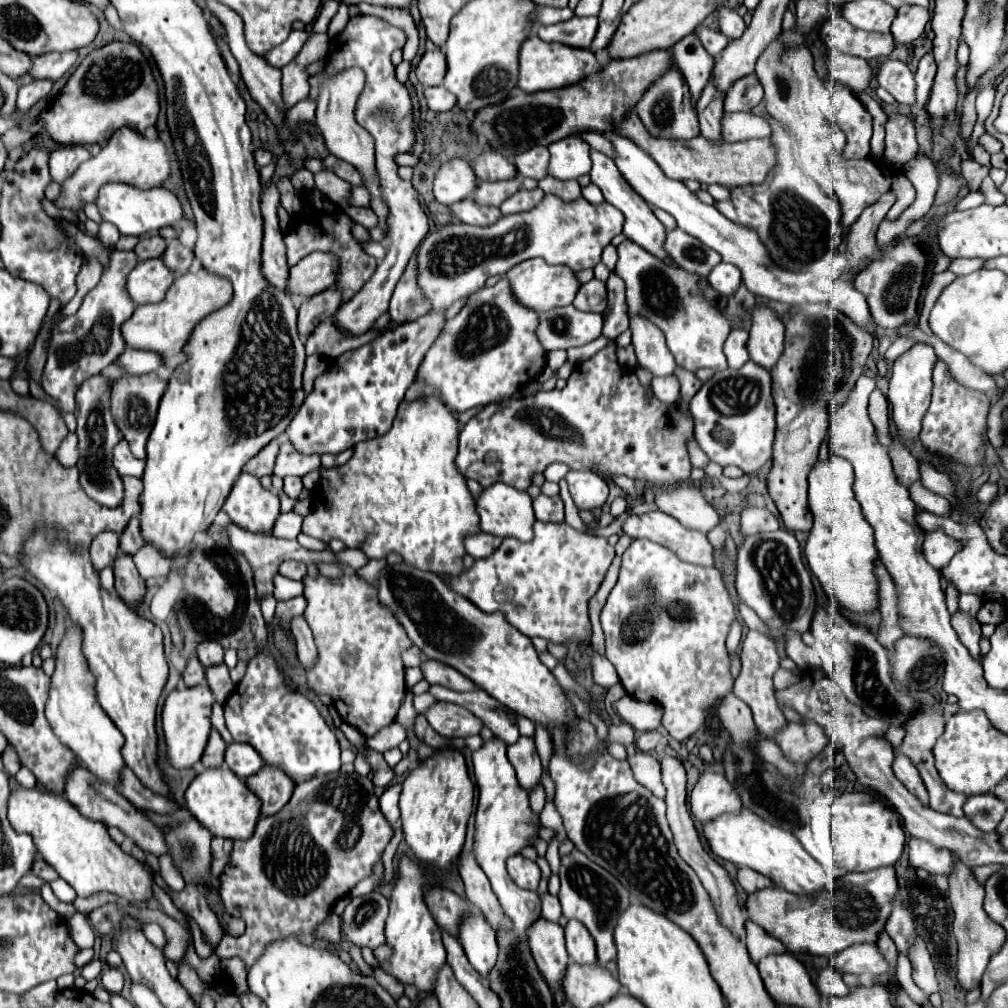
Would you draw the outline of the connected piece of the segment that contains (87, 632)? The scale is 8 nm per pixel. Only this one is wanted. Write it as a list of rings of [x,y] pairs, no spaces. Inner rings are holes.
[[[42,529],[26,541],[24,553],[24,567],[62,599],[70,623],[78,623],[82,627],[82,651],[88,659],[92,675],[96,677],[96,697],[126,739],[122,747],[126,767],[134,771],[144,787],[174,801],[174,795],[168,791],[170,787],[166,777],[158,767],[156,707],[168,681],[162,631],[152,621],[142,619],[122,599],[112,599],[110,593],[100,587],[98,573],[94,571],[88,555],[76,553],[60,541],[48,541]]]

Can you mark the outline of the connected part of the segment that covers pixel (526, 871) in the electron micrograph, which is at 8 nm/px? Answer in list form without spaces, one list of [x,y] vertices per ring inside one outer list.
[[[514,855],[508,859],[508,873],[516,881],[516,885],[520,885],[522,889],[528,889],[528,891],[538,889],[540,867],[534,861],[530,861],[522,855]]]

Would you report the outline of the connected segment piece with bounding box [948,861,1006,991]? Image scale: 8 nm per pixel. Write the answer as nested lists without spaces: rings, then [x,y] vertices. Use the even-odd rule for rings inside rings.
[[[956,861],[954,871],[948,875],[950,883],[950,901],[954,909],[954,935],[958,941],[958,983],[966,991],[980,985],[980,977],[994,953],[998,953],[1006,941],[1006,933],[1000,925],[996,925],[982,909],[984,887],[974,879],[970,867]]]

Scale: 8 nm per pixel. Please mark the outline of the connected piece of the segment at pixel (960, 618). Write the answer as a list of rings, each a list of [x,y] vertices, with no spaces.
[[[958,611],[958,613],[952,617],[952,627],[954,627],[954,631],[958,633],[962,645],[968,649],[968,653],[970,653],[972,657],[976,657],[976,661],[982,663],[980,645],[978,645],[978,643],[980,643],[980,637],[982,637],[980,623],[978,623],[976,619],[972,619],[972,617],[968,617],[968,615],[964,615],[964,613]]]

